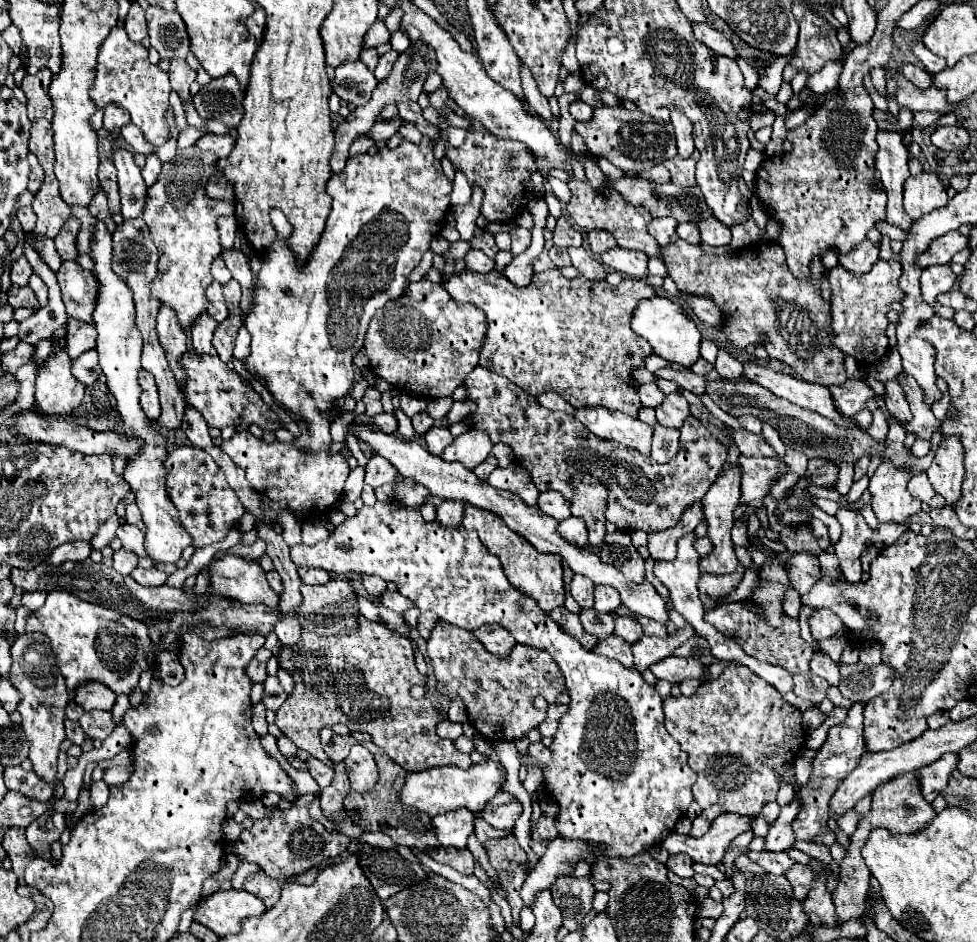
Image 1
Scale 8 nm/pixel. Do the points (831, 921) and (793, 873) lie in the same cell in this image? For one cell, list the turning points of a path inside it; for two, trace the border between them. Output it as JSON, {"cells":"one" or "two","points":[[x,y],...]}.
{"cells":"two","points":[[802,902],[806,900],[807,895],[810,893],[811,885],[814,884],[814,873],[808,865]]}

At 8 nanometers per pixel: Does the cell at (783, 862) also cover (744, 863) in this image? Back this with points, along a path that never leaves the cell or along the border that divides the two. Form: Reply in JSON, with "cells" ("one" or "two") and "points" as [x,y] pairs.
{"cells":"two","points":[[746,851],[746,854],[753,861],[756,861],[764,870],[767,870],[768,874]]}

